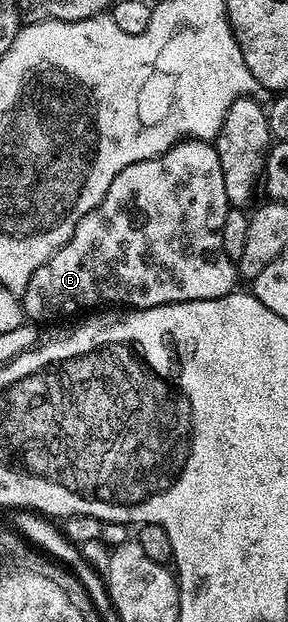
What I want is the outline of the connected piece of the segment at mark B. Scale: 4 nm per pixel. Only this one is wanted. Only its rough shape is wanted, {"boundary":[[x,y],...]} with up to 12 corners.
{"boundary":[[218,149],[128,164],[20,295],[34,324],[235,293]]}

